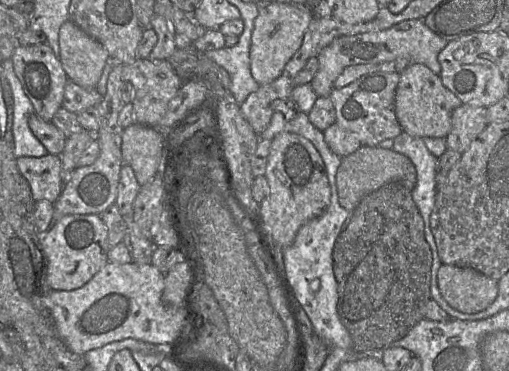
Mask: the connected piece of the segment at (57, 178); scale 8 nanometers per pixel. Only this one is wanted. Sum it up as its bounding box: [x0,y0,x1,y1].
[17,156,65,204]

